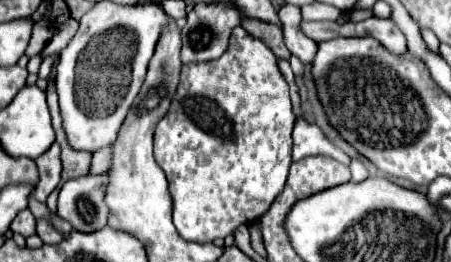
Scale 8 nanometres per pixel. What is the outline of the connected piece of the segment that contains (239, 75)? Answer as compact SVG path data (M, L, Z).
M235 28L231 34L231 42L227 52L209 64L185 64L181 72L181 84L171 100L171 108L163 120L159 120L155 128L155 160L163 168L167 180L169 180L169 194L173 200L173 224L179 232L181 238L191 240L191 242L213 242L215 238L225 238L227 234L233 234L241 224L253 224L253 220L261 218L275 196L283 192L283 184L287 180L287 172L291 166L291 130L295 124L295 116L291 110L291 100L289 100L289 86L279 72L277 58L275 54L255 36L247 34L245 28Z

